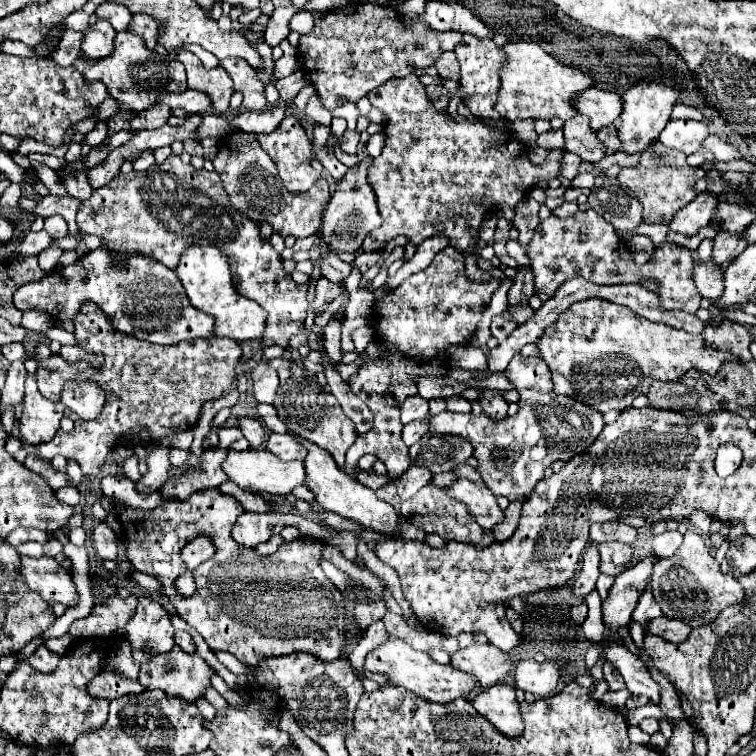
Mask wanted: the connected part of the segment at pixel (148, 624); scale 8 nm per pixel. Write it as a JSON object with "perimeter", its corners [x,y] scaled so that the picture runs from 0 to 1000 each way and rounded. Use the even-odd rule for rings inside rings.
{"perimeter":[[[185,791],[177,817],[167,825],[169,849],[175,849],[175,854],[185,854],[185,849],[201,849],[201,854],[206,854],[206,865],[228,860],[230,828],[225,817],[225,807],[212,796]]]}

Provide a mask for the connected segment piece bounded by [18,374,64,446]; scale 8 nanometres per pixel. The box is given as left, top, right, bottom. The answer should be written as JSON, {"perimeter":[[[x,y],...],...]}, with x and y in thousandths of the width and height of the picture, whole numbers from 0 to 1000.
{"perimeter":[[[37,495],[32,545],[24,556],[26,577],[32,579],[32,585],[40,590],[50,590],[50,587],[63,585],[77,571],[82,550],[85,550],[85,534],[61,529],[50,519],[45,497]]]}

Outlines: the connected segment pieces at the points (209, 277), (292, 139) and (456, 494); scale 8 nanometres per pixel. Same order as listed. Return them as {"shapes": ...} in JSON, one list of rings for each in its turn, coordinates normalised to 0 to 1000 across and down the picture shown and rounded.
{"shapes":[[[[251,325],[238,341],[238,349],[233,354],[233,362],[251,394],[251,399],[275,415],[286,421],[286,442],[307,447],[312,452],[323,450],[339,450],[349,442],[352,431],[352,410],[328,397],[325,392],[315,389],[307,370],[304,370],[304,352],[302,341],[291,328],[280,325]]],[[[378,153],[362,175],[344,177],[341,185],[344,185],[347,196],[357,204],[357,209],[365,214],[368,228],[370,228],[370,235],[373,235],[378,251],[384,251],[389,257],[405,254],[423,235],[423,228],[418,228],[410,220],[410,196],[413,196],[413,190],[410,190],[402,169],[397,167],[397,161],[389,153]]],[[[622,614],[606,616],[603,624],[608,627],[608,635],[598,646],[590,646],[590,653],[606,664],[614,664],[619,677],[627,680],[630,690],[640,701],[651,701],[653,693],[667,688],[667,677],[659,672],[656,656],[640,640],[635,624]]]]}

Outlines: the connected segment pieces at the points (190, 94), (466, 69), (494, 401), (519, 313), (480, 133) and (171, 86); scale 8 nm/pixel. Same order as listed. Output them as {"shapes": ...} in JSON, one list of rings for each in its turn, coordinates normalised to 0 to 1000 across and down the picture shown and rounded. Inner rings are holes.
{"shapes":[[[[246,119],[243,124],[230,124],[228,140],[238,140],[238,143],[249,146],[251,151],[270,151],[280,140],[280,130],[262,119]],[[241,127],[243,127],[243,132],[241,132]]],[[[611,45],[611,56],[601,63],[608,85],[606,124],[659,124],[661,93],[669,85],[664,63],[648,50],[632,53],[624,45]]],[[[635,519],[638,526],[638,542],[648,556],[667,556],[672,550],[672,529],[664,524],[664,519]]],[[[688,402],[685,405],[672,405],[672,413],[677,415],[677,423],[685,426],[685,429],[693,429],[706,415],[701,405],[688,405]]],[[[548,98],[540,103],[521,103],[519,108],[500,114],[492,119],[492,124],[487,124],[487,130],[492,140],[505,146],[511,153],[511,190],[505,204],[492,209],[487,220],[487,241],[497,254],[503,286],[508,294],[481,317],[481,331],[505,328],[529,310],[540,312],[545,323],[556,323],[574,310],[587,310],[595,315],[601,328],[614,331],[630,323],[635,294],[656,267],[685,270],[712,241],[725,241],[743,230],[746,198],[730,198],[720,220],[704,217],[698,209],[698,193],[683,185],[680,177],[661,175],[638,159],[601,159],[593,156],[590,148],[579,148],[569,135],[561,114],[556,114],[553,101]]],[[[159,42],[153,48],[153,63],[148,69],[148,74],[124,82],[122,87],[116,87],[116,82],[111,82],[111,77],[103,77],[98,82],[98,87],[111,98],[111,103],[116,103],[116,108],[124,106],[135,106],[143,116],[143,122],[159,132],[164,138],[167,146],[177,146],[185,148],[190,143],[201,143],[214,122],[243,122],[246,119],[246,95],[243,87],[238,87],[233,79],[225,79],[214,71],[209,71],[206,66],[193,63],[190,50],[175,42]]]]}

